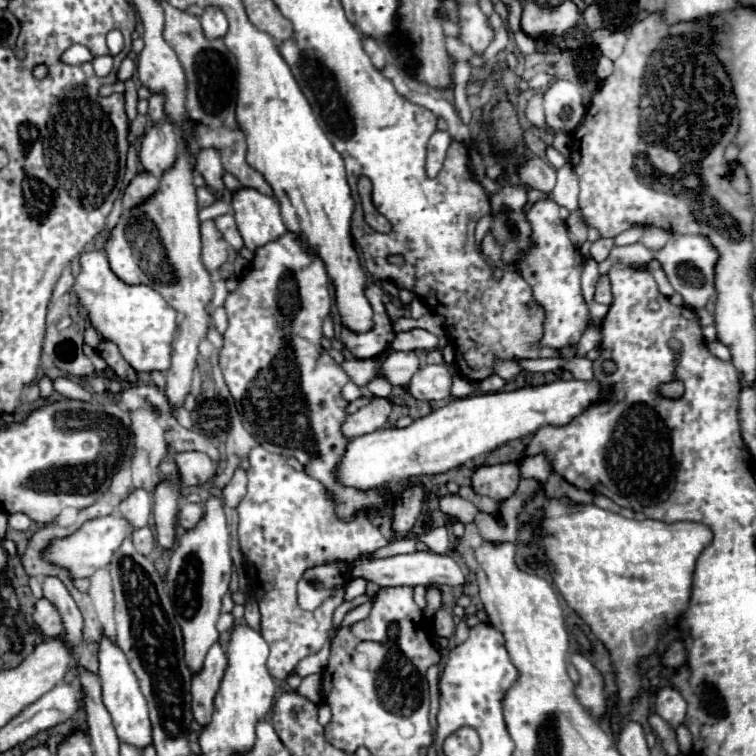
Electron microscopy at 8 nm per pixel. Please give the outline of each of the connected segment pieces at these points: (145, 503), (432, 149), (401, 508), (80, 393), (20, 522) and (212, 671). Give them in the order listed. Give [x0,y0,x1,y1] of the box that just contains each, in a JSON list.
[[118,489,152,529],[426,131,452,177],[392,485,426,537],[54,377,92,401],[8,513,32,531],[192,643,228,725]]

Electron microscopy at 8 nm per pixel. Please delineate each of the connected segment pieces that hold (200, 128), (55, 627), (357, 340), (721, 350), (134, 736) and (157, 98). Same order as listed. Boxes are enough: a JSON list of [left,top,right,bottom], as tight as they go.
[[160,1,272,195],[32,597,62,639],[340,283,396,359],[708,341,732,361],[98,635,152,749],[148,93,164,123]]

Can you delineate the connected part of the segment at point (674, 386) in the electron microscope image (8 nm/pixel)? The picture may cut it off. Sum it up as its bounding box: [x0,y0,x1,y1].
[658,377,684,399]

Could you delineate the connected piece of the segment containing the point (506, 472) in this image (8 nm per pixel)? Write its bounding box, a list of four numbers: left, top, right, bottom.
[472,463,518,503]

